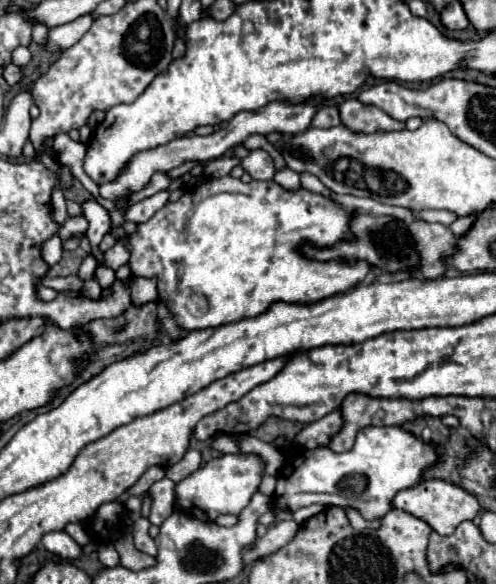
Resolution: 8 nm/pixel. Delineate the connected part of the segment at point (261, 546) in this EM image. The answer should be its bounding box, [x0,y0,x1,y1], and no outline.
[241,520,299,566]

